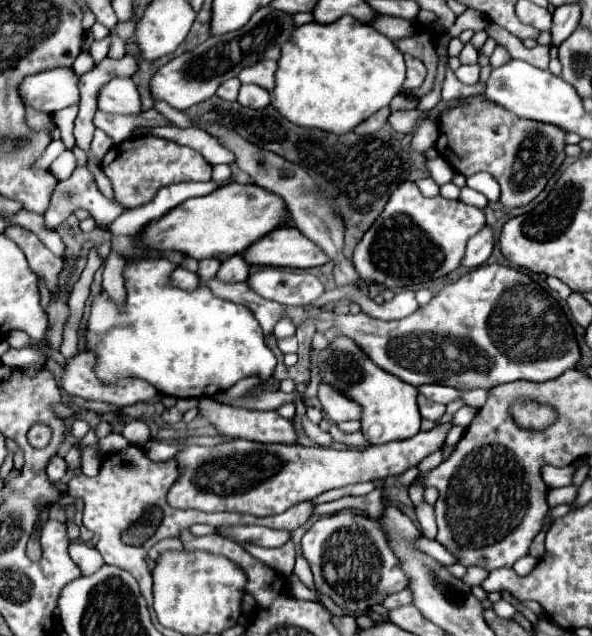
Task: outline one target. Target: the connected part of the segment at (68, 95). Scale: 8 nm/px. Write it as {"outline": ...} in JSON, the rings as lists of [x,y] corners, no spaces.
{"outline":[[[50,69],[28,75],[18,85],[18,95],[24,105],[52,115],[54,111],[80,103],[78,77],[72,69]]]}

